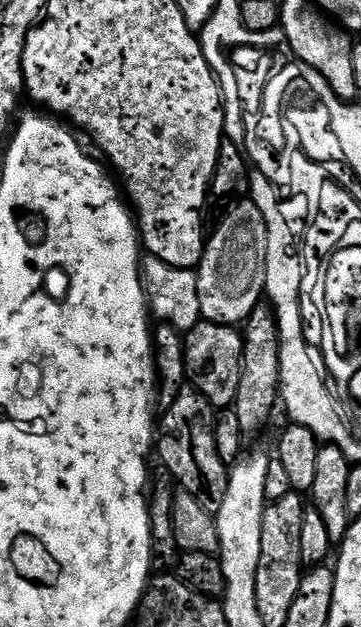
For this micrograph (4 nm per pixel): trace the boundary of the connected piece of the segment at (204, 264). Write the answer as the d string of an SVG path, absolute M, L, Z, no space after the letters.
M246 198L239 204L234 204L226 212L226 217L218 224L218 229L213 233L209 233L206 249L202 255L202 260L198 263L196 269L198 274L198 285L200 286L200 310L202 311L203 321L211 324L228 324L231 326L245 325L247 318L252 314L252 310L256 310L258 304L263 303L264 293L266 290L266 251L268 250L268 230L266 229L266 223L264 222L264 214L260 214L260 206L256 206L253 199Z

